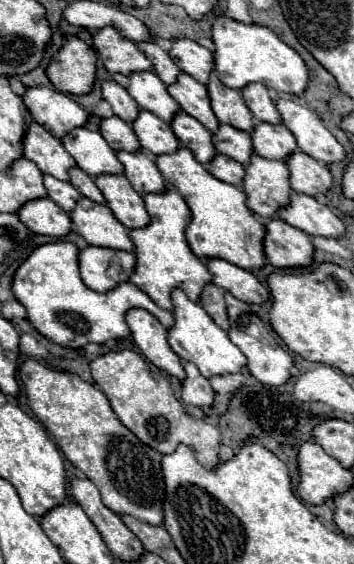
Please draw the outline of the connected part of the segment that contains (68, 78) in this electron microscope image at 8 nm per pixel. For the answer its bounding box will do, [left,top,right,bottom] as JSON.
[46,37,96,95]

